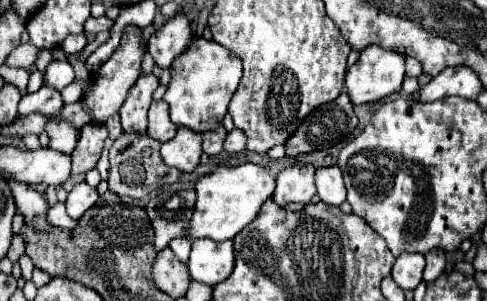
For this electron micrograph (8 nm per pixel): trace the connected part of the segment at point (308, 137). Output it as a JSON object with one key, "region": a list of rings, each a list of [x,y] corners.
{"region":[[[341,93],[335,101],[315,109],[285,143],[287,155],[297,157],[317,149],[329,149],[345,141],[357,127],[353,103],[347,93]]]}

